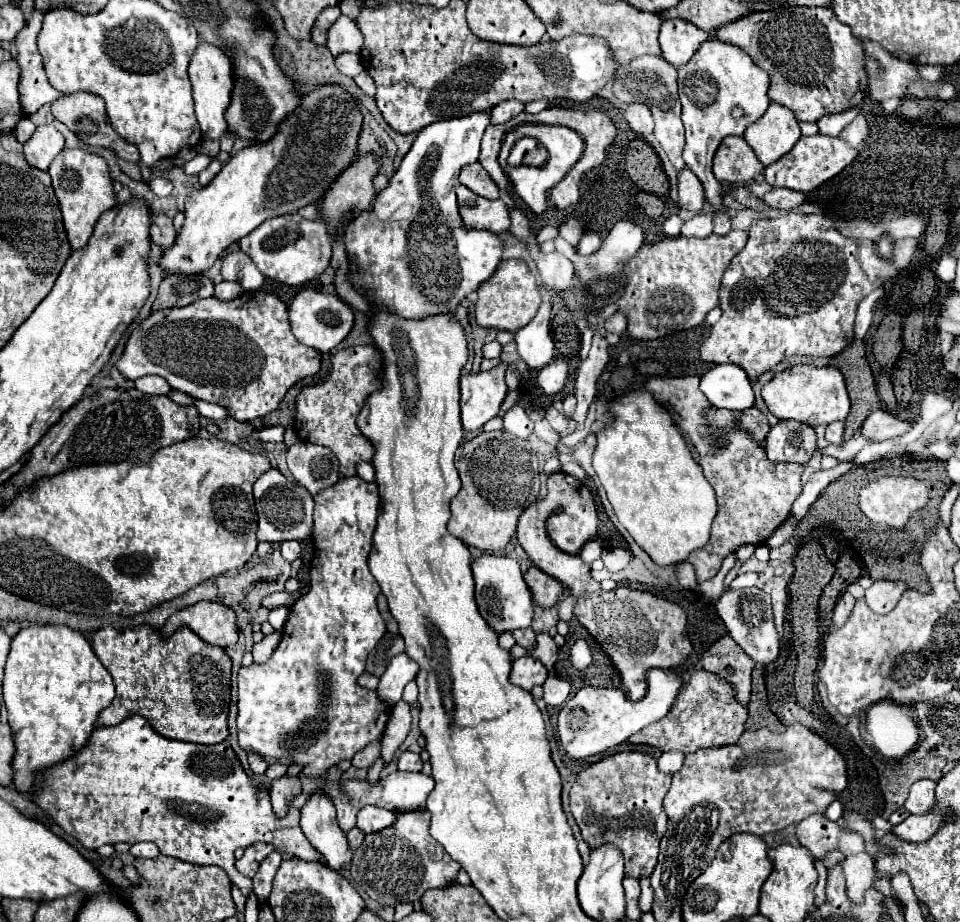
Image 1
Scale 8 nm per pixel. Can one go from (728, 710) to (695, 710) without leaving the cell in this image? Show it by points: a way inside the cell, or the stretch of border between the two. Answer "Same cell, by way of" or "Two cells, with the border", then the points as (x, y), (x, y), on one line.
Same cell, by way of (713, 712)

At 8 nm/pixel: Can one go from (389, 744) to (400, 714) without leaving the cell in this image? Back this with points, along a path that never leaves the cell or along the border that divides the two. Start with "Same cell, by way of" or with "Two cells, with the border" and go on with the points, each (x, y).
Same cell, by way of (400, 730)

